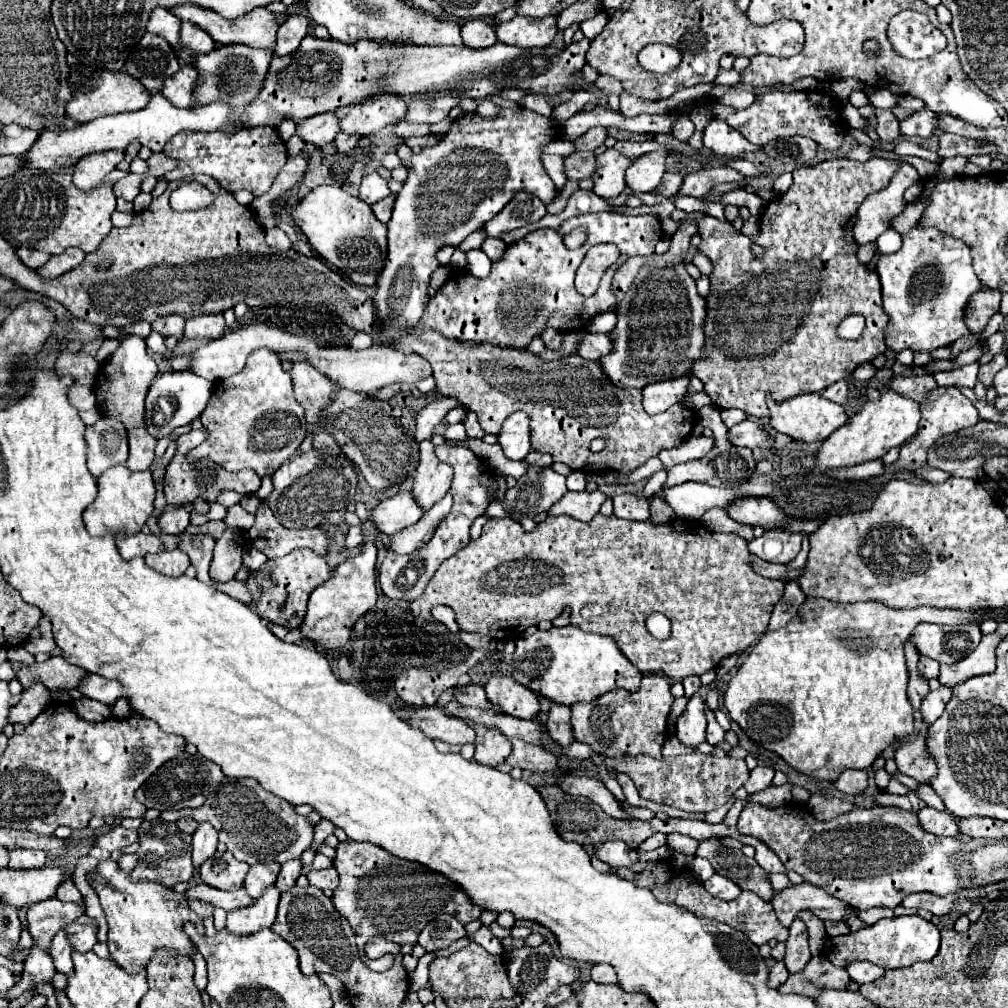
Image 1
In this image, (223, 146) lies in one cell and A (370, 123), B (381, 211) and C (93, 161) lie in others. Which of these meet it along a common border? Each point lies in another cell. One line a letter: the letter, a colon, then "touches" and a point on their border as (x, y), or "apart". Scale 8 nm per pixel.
A: apart
B: apart
C: apart

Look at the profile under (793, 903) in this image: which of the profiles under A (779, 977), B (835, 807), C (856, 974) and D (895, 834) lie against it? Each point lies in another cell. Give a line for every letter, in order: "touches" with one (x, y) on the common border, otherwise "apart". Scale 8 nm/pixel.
A: apart
B: apart
C: apart
D: touches (832, 895)

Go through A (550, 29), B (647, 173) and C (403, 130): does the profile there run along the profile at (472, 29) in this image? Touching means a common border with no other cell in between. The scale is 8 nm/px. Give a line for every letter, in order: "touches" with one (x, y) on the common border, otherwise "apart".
A: touches (495, 34)
B: apart
C: apart

